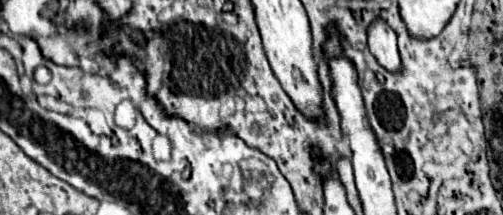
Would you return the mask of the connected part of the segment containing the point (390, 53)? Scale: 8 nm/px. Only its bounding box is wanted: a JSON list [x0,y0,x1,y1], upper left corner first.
[368,20,402,72]

